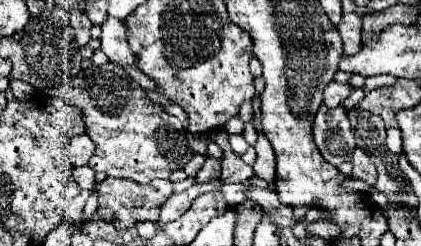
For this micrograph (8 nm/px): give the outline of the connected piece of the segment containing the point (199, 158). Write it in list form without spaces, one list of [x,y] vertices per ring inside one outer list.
[[[197,153],[197,155],[193,155],[193,159],[191,159],[191,161],[189,161],[189,163],[187,163],[185,167],[183,167],[183,169],[185,169],[185,173],[187,173],[189,177],[193,177],[193,175],[197,175],[197,171],[199,171],[199,169],[203,167],[203,163],[205,163],[205,159],[207,159],[205,155],[199,155],[199,153]]]

